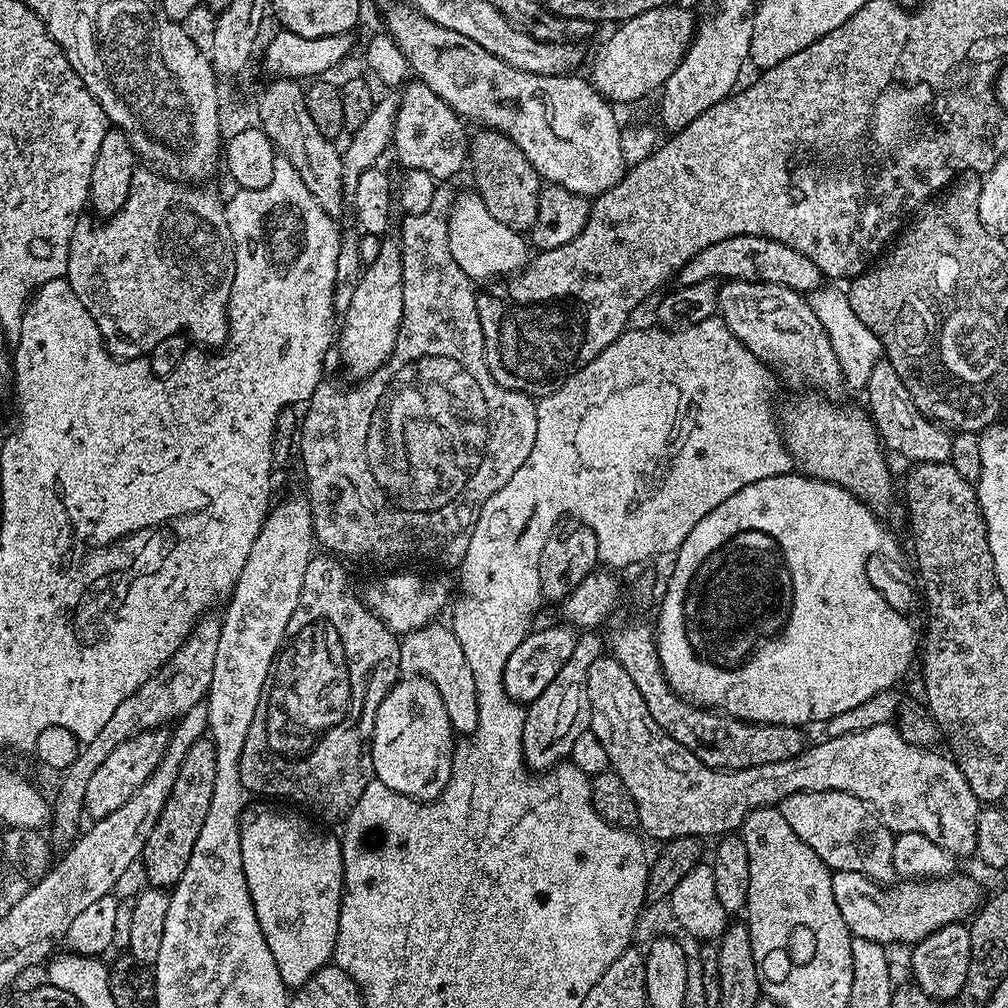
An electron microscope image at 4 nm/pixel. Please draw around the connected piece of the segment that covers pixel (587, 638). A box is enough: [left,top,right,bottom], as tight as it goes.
[522,634,606,771]

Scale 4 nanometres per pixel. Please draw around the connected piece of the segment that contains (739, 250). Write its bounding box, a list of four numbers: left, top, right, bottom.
[678,236,822,294]

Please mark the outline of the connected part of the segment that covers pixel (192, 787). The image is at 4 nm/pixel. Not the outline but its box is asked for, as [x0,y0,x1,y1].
[142,738,216,889]

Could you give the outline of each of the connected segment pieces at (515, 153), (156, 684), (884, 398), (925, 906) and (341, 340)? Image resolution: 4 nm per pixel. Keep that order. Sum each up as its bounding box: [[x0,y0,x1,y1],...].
[[470,130,541,230],[50,615,222,841],[866,360,952,463],[832,872,982,946],[338,239,404,378]]

